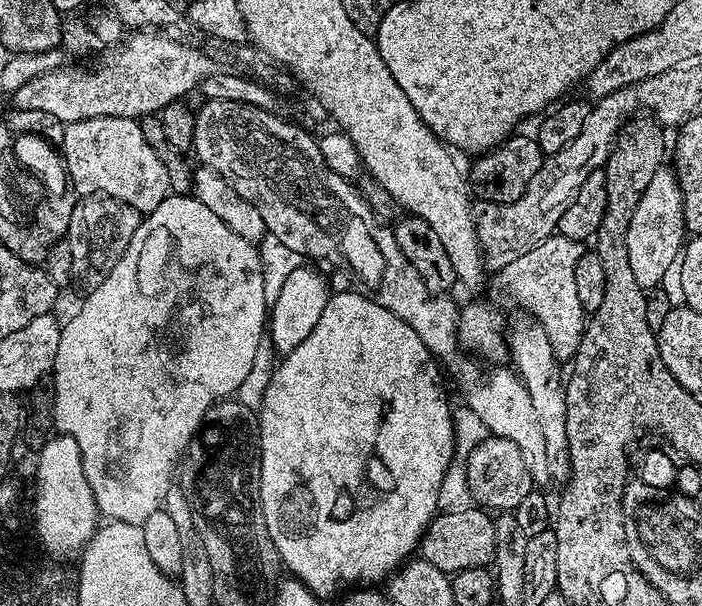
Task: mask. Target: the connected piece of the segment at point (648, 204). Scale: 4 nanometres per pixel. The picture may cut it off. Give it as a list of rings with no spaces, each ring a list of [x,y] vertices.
[[[661,166],[642,194],[638,210],[634,210],[634,218],[630,218],[630,230],[626,230],[626,254],[630,254],[630,267],[634,270],[634,278],[638,278],[640,288],[649,290],[665,283],[664,275],[671,268],[673,271],[685,240],[683,190],[677,173]]]

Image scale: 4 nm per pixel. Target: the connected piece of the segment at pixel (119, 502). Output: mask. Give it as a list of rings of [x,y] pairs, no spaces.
[[[169,194],[154,211],[141,219],[138,230],[134,230],[134,238],[130,238],[130,246],[126,246],[122,258],[118,258],[118,266],[110,270],[102,286],[83,297],[80,309],[68,321],[63,321],[58,338],[58,354],[52,363],[51,375],[56,381],[55,431],[72,436],[74,442],[78,442],[86,482],[94,494],[96,509],[101,517],[109,521],[142,525],[146,518],[150,518],[150,514],[161,511],[166,494],[174,487],[180,458],[193,443],[196,431],[197,436],[201,431],[200,423],[204,415],[210,410],[212,412],[221,402],[235,397],[254,365],[254,356],[261,351],[260,335],[263,337],[266,332],[266,317],[270,307],[263,297],[263,263],[257,245],[234,234],[234,230],[230,230],[230,226],[226,226],[226,222],[222,222],[214,210],[202,206],[195,195],[187,195]]]

